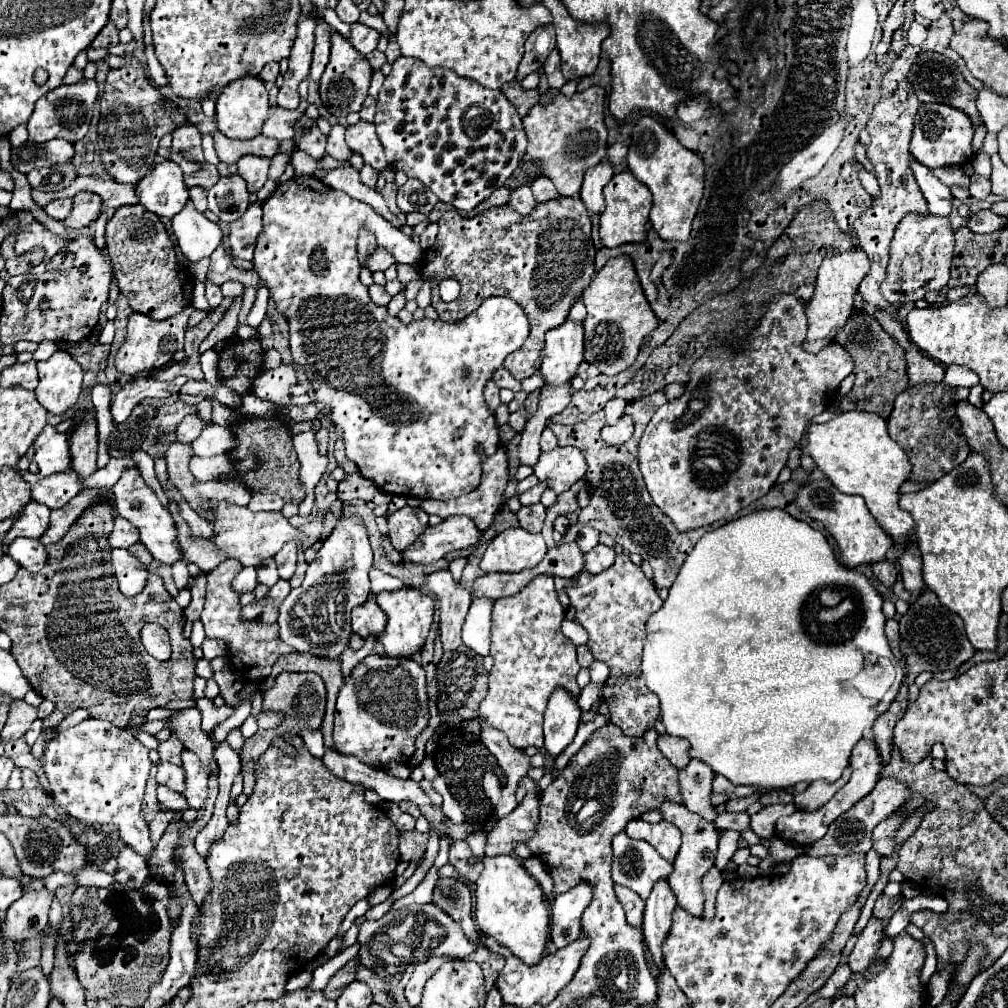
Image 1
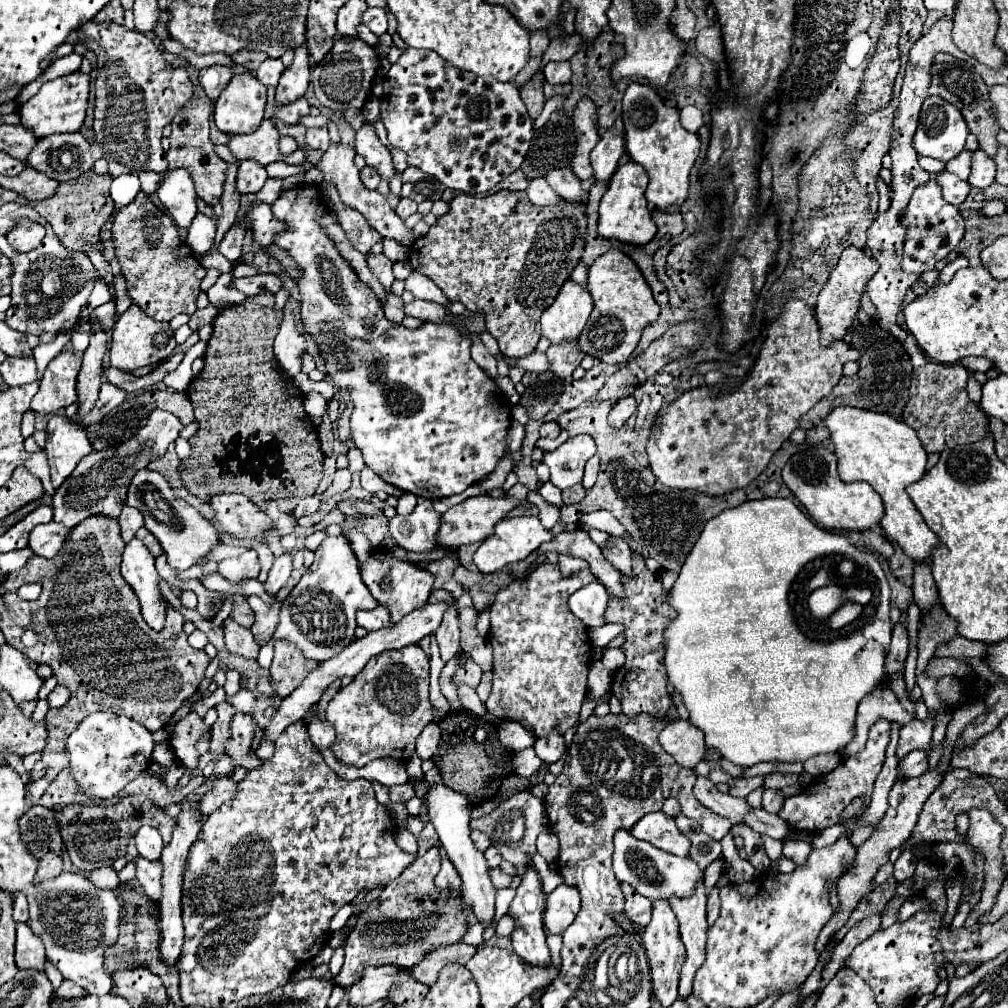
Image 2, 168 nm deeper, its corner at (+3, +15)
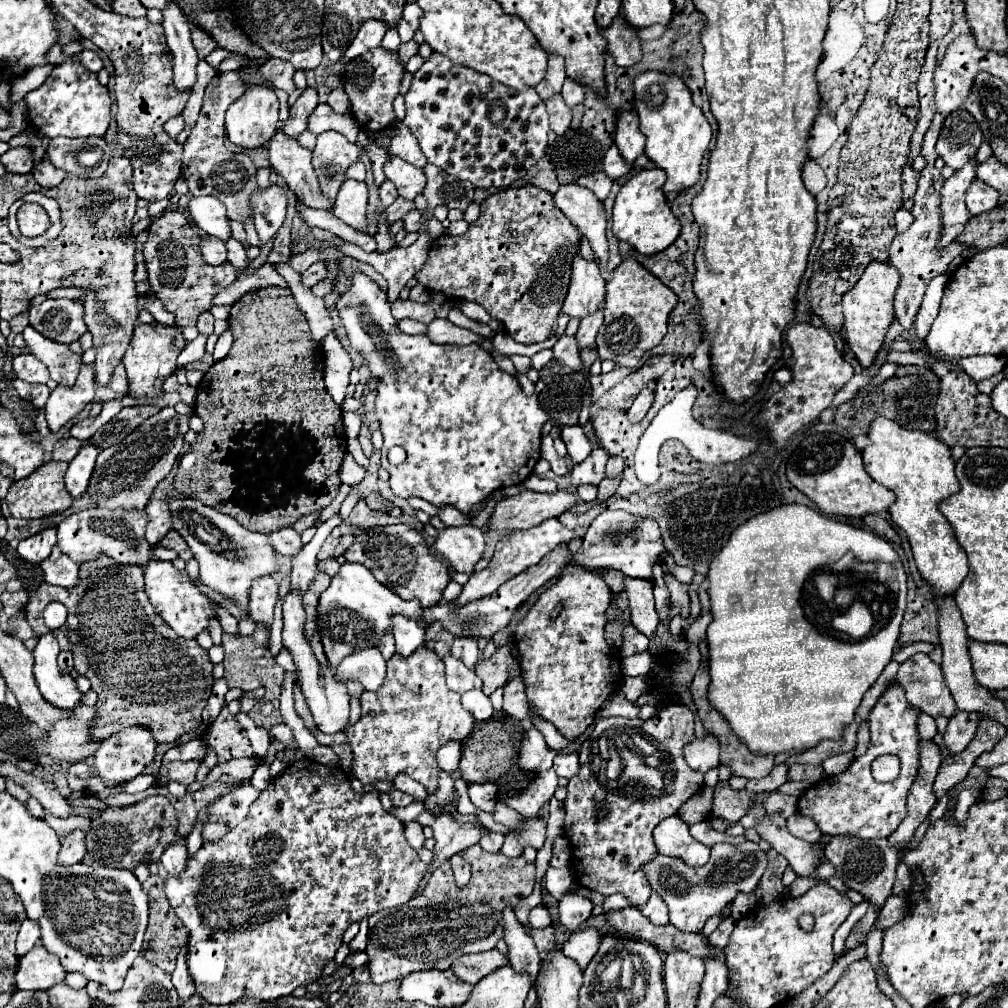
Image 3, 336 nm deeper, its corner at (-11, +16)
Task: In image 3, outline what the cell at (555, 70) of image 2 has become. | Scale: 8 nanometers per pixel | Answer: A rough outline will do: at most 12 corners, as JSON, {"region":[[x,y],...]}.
{"region":[[564,80],[562,98],[568,106],[584,102],[584,88]]}

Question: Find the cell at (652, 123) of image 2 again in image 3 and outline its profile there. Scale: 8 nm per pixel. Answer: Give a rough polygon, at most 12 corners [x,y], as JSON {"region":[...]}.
{"region":[[642,72],[634,110],[664,194],[700,180],[712,130],[678,76]]}

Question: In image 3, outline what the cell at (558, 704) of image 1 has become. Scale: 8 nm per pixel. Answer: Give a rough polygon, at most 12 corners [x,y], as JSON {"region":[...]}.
{"region":[[578,752],[554,758],[558,776],[572,778],[578,772]]}

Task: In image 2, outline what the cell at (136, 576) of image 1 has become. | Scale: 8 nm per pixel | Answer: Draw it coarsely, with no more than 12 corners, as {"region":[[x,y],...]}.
{"region":[[136,537],[124,549],[122,577],[144,621],[162,631],[168,601],[154,555]]}

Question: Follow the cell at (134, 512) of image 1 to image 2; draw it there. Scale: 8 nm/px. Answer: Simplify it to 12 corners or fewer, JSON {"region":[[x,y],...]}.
{"region":[[138,471],[126,505],[144,515],[168,563],[206,565],[220,531],[176,497],[160,473]]}

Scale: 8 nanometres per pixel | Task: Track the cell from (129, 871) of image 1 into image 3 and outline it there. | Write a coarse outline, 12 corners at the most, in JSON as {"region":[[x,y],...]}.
{"region":[[302,758],[164,892],[210,1004],[316,980],[428,864]]}

